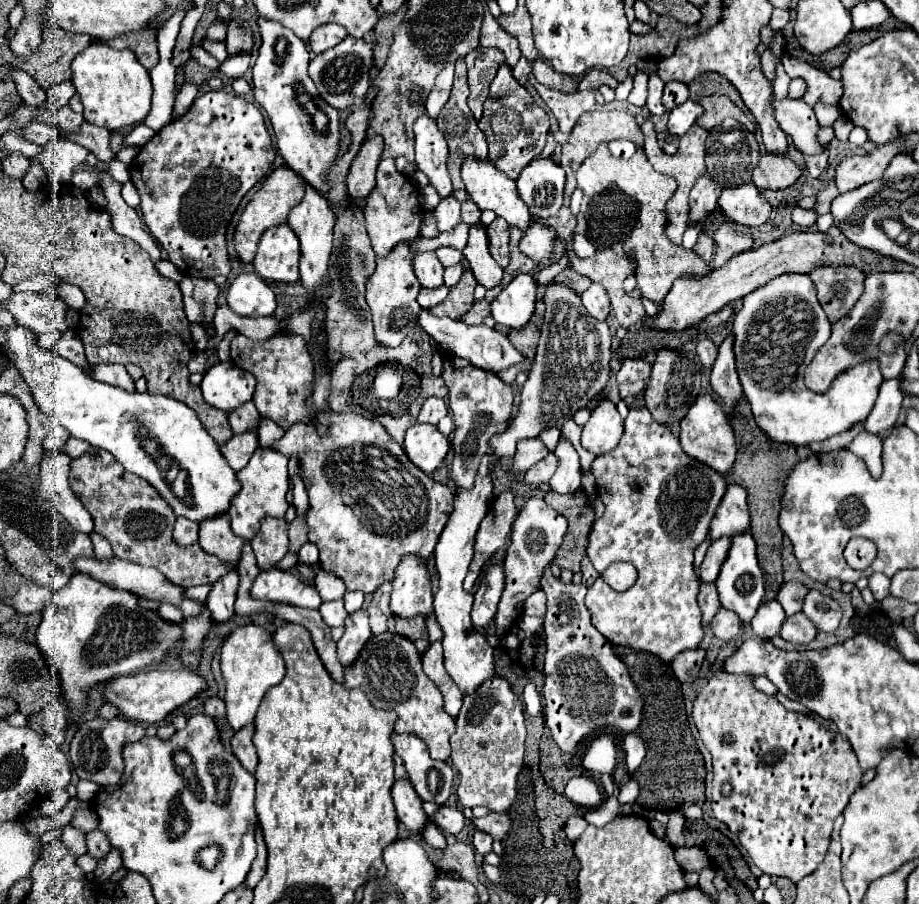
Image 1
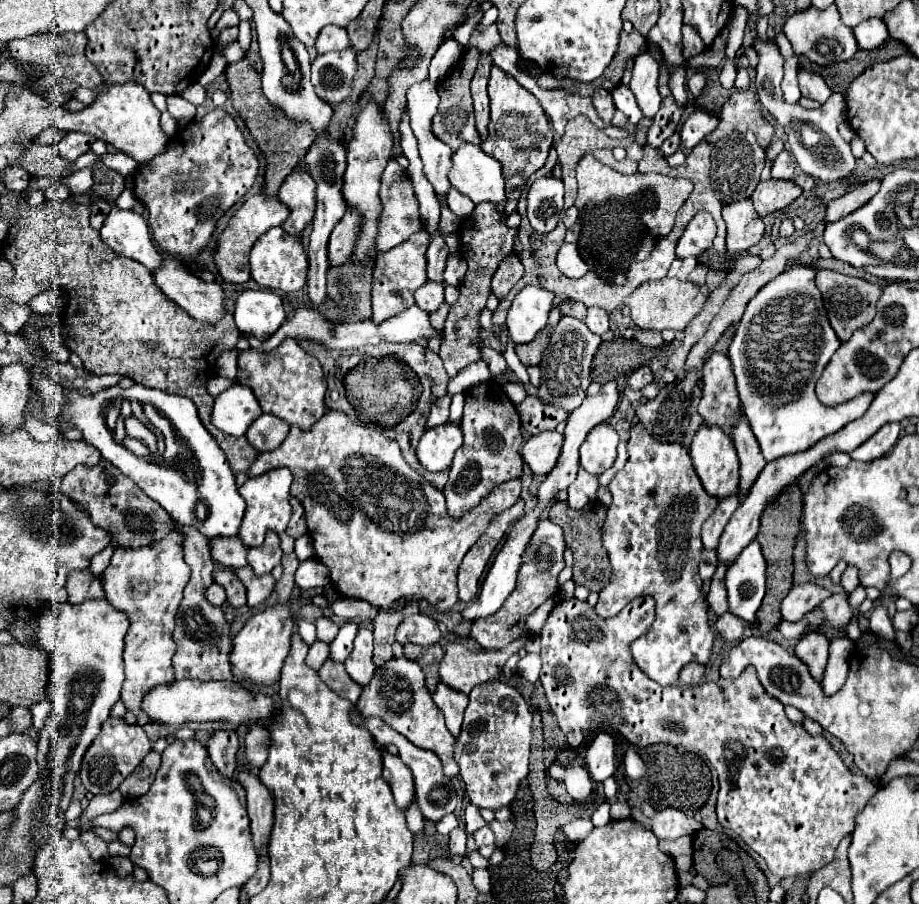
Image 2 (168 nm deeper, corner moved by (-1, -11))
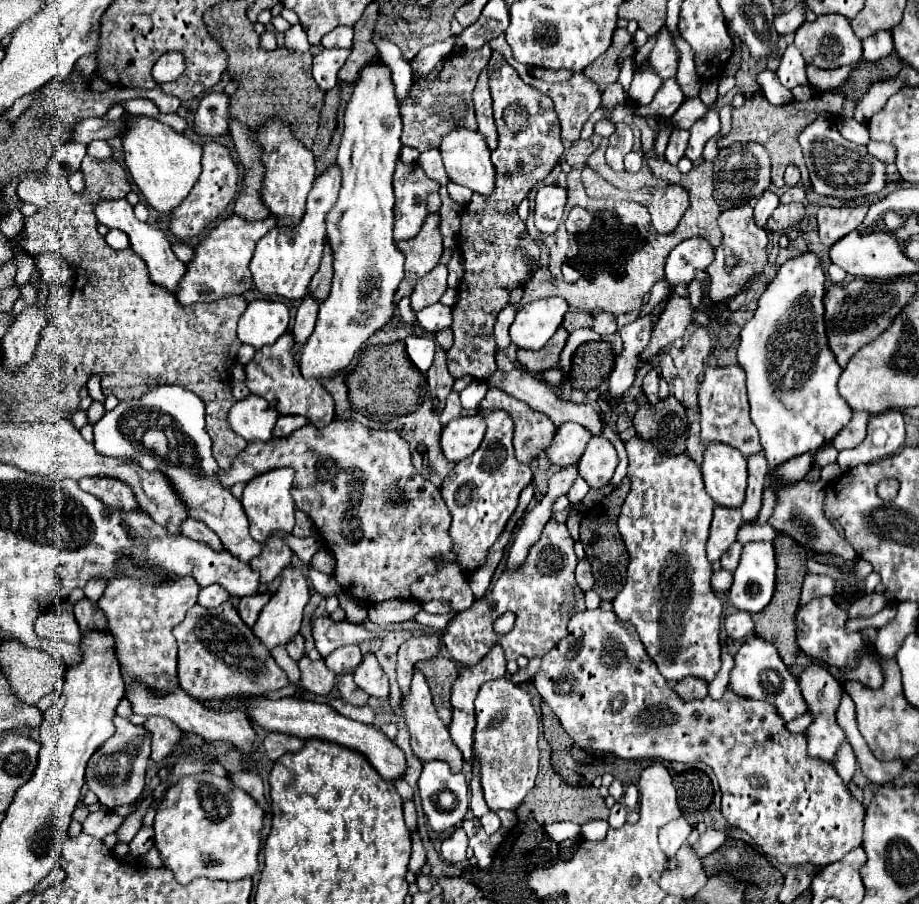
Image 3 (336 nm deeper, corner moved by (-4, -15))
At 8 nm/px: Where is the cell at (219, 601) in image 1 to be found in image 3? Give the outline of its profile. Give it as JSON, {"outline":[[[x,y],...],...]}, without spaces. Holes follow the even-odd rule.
{"outline":[[[211,585],[211,587],[203,587],[199,591],[199,605],[203,607],[219,607],[221,603],[229,601],[231,595],[227,595],[227,591],[219,585]]]}

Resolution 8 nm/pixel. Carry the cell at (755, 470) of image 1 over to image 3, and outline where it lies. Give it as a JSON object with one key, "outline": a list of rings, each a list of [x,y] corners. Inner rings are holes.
{"outline":[[[779,533],[775,543],[775,553],[777,553],[777,587],[775,587],[775,595],[771,599],[771,603],[753,615],[753,623],[755,623],[755,633],[773,643],[783,659],[783,663],[791,669],[797,661],[797,653],[799,653],[799,645],[795,641],[795,611],[799,607],[799,593],[801,593],[801,585],[803,585],[803,577],[807,573],[805,561],[807,561],[807,551],[791,537]]]}

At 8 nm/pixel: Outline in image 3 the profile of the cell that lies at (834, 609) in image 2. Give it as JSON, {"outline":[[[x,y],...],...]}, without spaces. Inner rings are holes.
{"outline":[[[869,593],[869,595],[855,597],[851,603],[847,603],[847,613],[849,613],[849,619],[871,617],[879,613],[883,607],[887,607],[887,597],[879,593]]]}

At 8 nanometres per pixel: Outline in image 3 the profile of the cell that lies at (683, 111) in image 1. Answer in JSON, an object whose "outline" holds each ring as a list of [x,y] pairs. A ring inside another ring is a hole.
{"outline":[[[709,109],[705,113],[705,117],[701,117],[693,127],[691,127],[691,139],[689,139],[689,147],[685,157],[691,161],[701,159],[703,147],[705,143],[715,137],[719,133],[719,111],[717,109]]]}

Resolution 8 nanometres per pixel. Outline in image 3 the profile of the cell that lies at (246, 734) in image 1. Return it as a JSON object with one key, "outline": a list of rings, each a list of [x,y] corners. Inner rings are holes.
{"outline":[[[269,733],[263,741],[263,753],[269,761],[277,761],[281,755],[289,751],[303,749],[305,739],[299,739],[295,735],[283,735],[283,733]]]}

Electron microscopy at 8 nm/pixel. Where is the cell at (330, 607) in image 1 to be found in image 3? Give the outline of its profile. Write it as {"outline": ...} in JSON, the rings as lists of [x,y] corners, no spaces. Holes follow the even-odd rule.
{"outline":[[[325,615],[313,619],[311,633],[313,633],[313,639],[315,639],[315,647],[323,657],[327,657],[329,653],[333,653],[339,647],[359,645],[361,641],[377,639],[375,633],[371,633],[369,629],[365,629],[361,625],[351,625],[349,621],[335,623]]]}

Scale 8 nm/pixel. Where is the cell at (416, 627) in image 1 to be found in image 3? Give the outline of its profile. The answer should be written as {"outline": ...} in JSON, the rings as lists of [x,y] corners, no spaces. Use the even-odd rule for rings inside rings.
{"outline":[[[437,655],[435,659],[427,659],[423,663],[415,665],[427,679],[431,693],[433,693],[433,703],[437,707],[439,717],[451,725],[451,683],[455,683],[455,675],[459,675],[457,665],[447,657],[447,655]]]}

